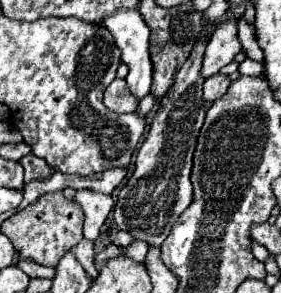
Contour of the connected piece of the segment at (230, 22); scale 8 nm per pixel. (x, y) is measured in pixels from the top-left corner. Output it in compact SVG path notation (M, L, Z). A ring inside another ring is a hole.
M228 18L226 22L218 24L204 56L202 76L214 76L220 72L222 66L230 64L234 56L242 52L242 44L238 40L238 18Z

